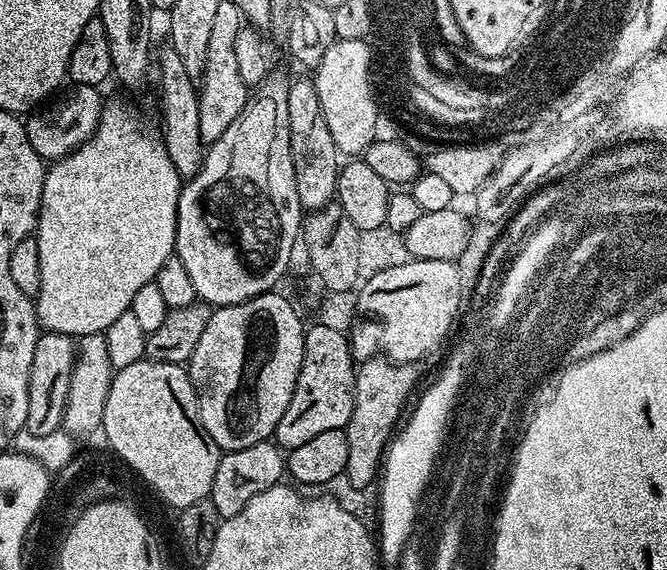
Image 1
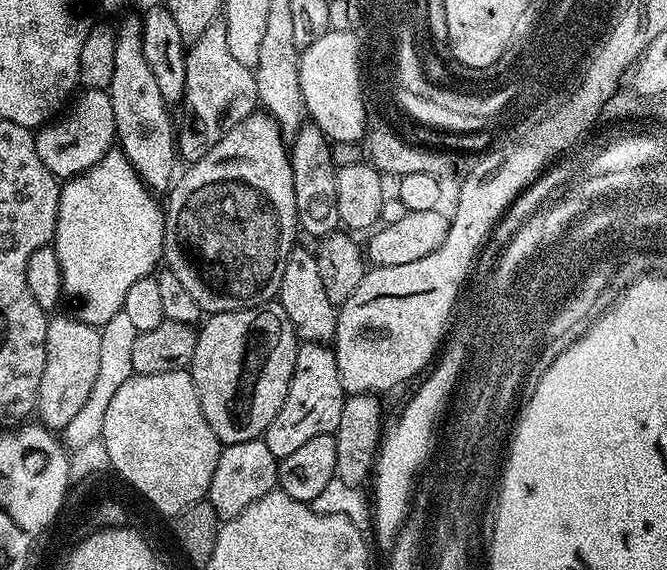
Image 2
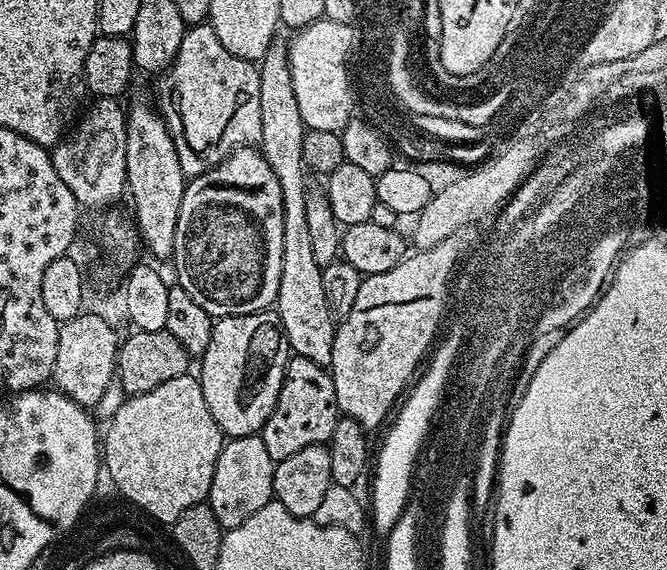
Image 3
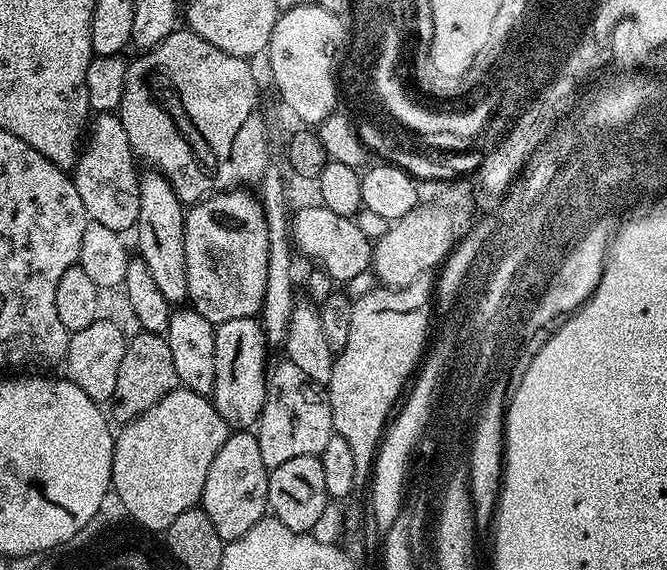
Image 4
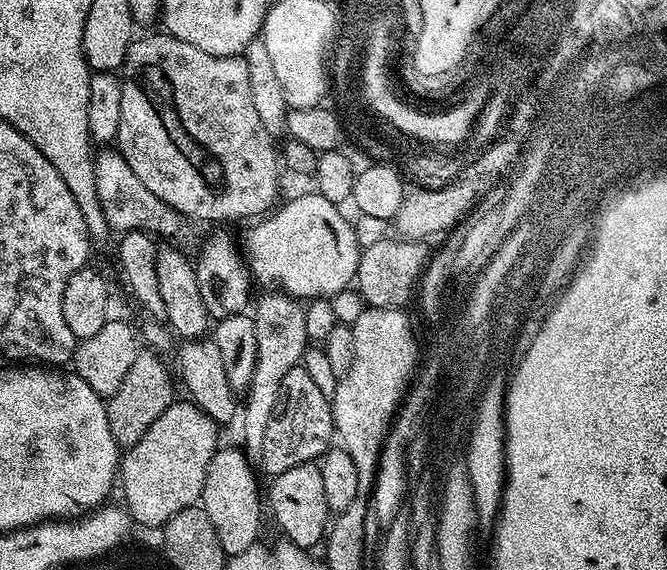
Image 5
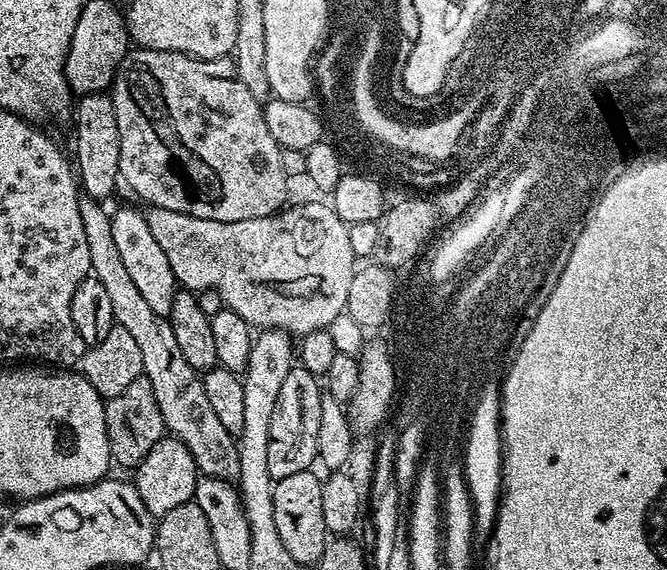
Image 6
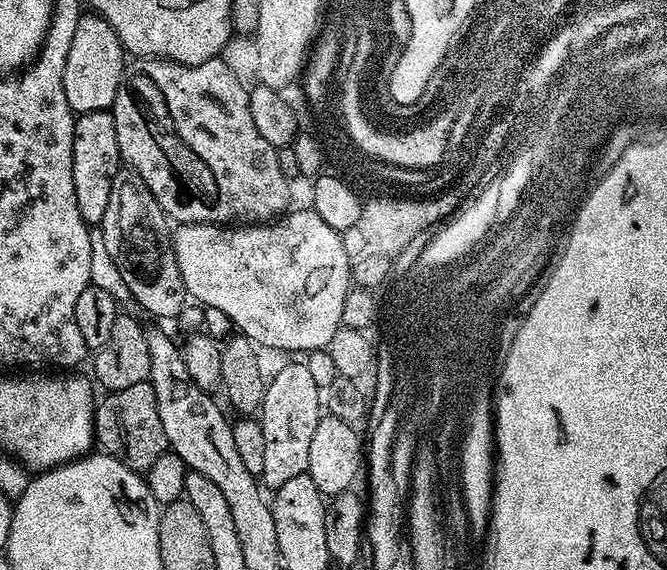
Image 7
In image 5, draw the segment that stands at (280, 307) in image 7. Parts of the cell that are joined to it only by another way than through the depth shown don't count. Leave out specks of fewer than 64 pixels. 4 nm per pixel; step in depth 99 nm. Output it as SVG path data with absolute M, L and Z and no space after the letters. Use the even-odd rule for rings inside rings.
M100 150L95 153L94 159L94 186L98 188L98 202L113 233L143 230L153 237L161 238L160 236L176 236L183 230L185 217L166 206L162 198L154 198L154 194L150 194L150 190L146 190L146 186L134 178L134 170L126 166L126 158L122 158L119 151ZM309 190L305 196L296 196L293 200L288 200L284 205L282 204L271 214L257 219L251 225L253 228L244 236L242 252L246 257L251 279L257 285L258 283L270 284L266 286L276 285L280 292L287 293L300 302L336 298L336 295L347 284L349 287L355 281L358 262L360 261L362 250L354 238L353 221L347 220L340 213L341 209L337 205L332 204L326 198L322 198L320 193L315 190Z

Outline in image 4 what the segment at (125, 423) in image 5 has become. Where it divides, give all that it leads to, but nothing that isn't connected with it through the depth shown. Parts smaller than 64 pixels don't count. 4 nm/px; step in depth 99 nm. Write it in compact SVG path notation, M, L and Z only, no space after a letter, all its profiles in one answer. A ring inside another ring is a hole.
M137 331L125 343L122 363L118 366L118 382L114 385L114 394L110 404L111 419L127 422L146 414L150 406L154 406L159 400L166 398L166 394L173 392L179 382L167 339L158 332Z

